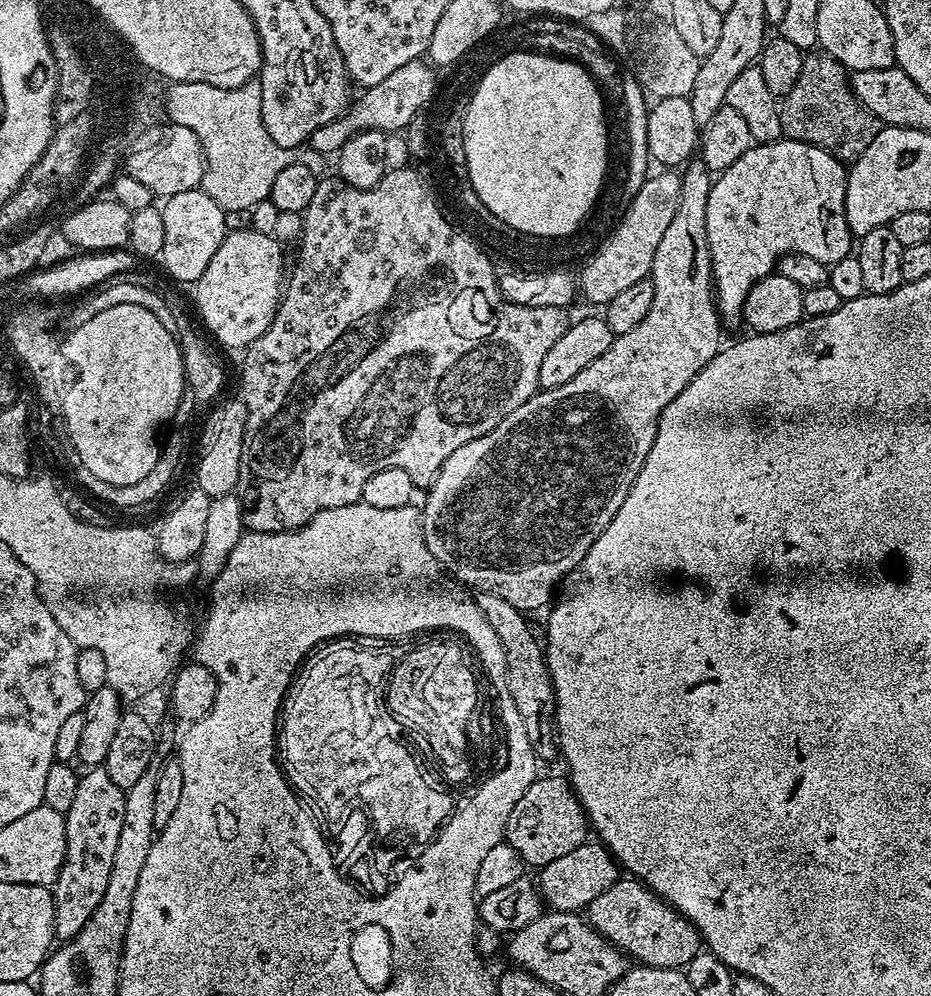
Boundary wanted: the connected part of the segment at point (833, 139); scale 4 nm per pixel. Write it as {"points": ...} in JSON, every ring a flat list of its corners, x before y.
{"points":[[812,50,805,55,802,62,802,74,798,74,798,82,794,82,794,90,782,98,780,104,780,130,787,139,801,140,807,144,818,146,845,162,856,160,874,142,882,125,878,117,870,114,866,106,854,94,849,69,840,64,833,56,823,50]]}

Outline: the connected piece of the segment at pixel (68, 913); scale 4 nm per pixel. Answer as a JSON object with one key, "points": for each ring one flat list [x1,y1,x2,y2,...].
{"points":[[92,766,83,773,74,793,74,803,64,817,66,822,66,858,56,883,51,885,56,919,56,940,72,940,90,922,90,914,98,910,102,894,110,882,114,854,118,851,118,833,126,814,125,789,114,786,110,774,102,766]]}

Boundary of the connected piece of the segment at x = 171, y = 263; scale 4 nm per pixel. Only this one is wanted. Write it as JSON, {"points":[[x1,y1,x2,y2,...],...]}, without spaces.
{"points":[[203,187,182,190,182,194,174,194,167,197,163,201,160,213,162,214,163,237,162,250,158,257,159,263,164,263,165,270,178,283,188,284,188,286,195,285,196,280,202,278,202,270,206,270,206,266,210,266,210,258,214,258,214,253,218,250,218,246,222,246,226,235,226,227,224,228,226,213,224,209,218,206,218,202,214,202,204,192]]}

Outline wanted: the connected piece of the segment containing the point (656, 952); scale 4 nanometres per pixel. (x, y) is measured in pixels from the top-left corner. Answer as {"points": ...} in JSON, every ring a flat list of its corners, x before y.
{"points":[[635,878,616,880,614,886,610,886,610,890,602,890,602,894,598,894,598,898,594,898,594,902,588,904,586,919,611,944,615,944,637,965,645,968,684,970,702,951,700,931,668,901,649,890,643,880]]}

